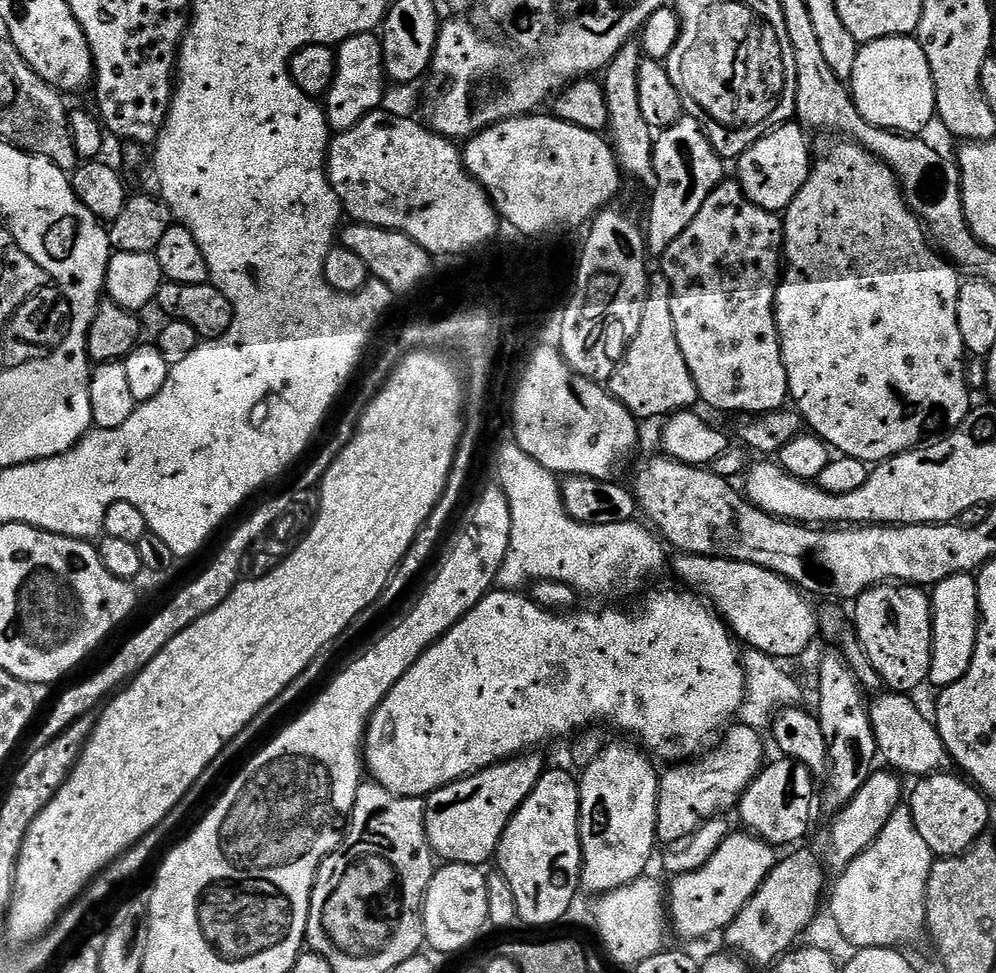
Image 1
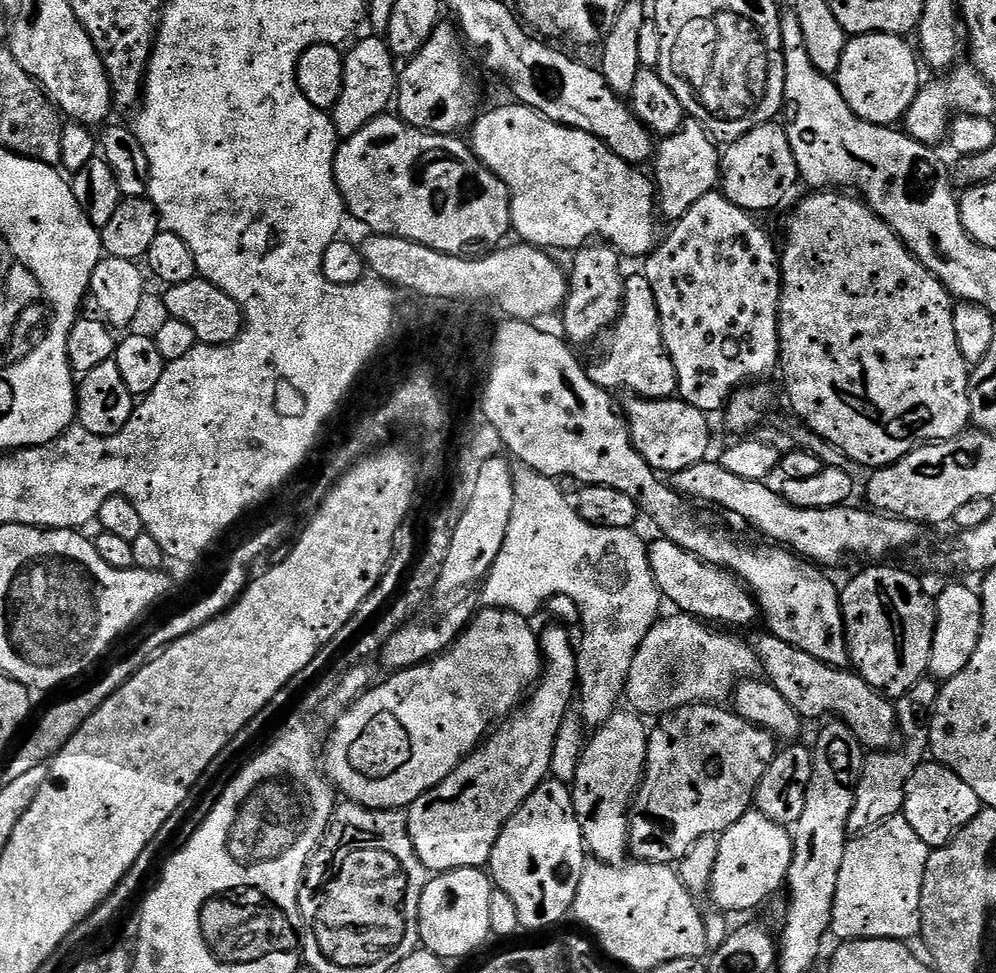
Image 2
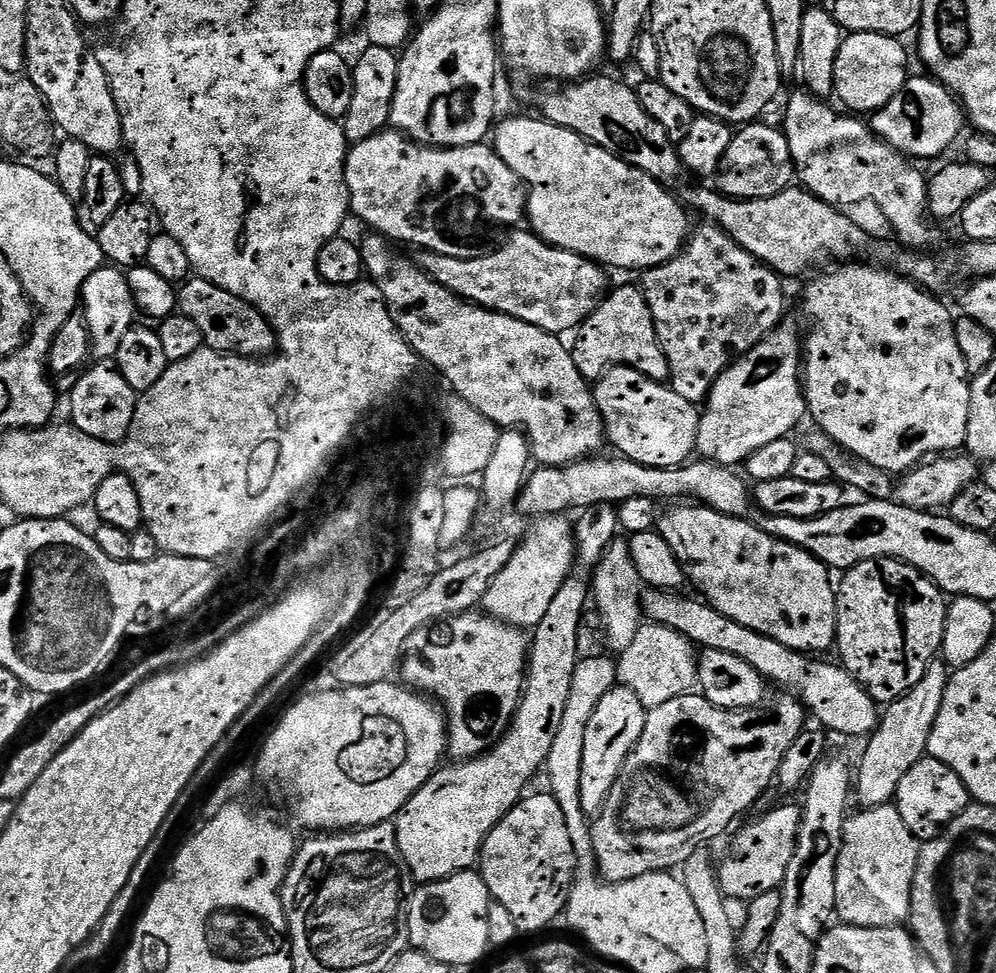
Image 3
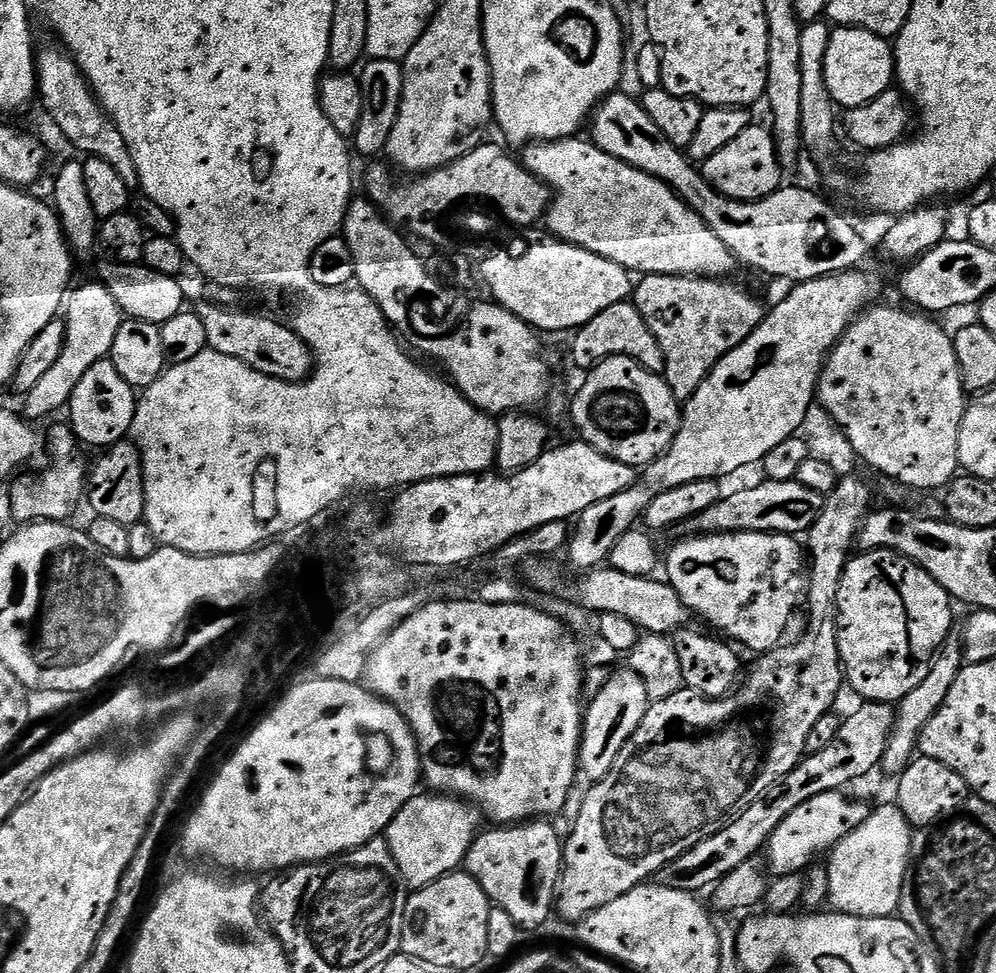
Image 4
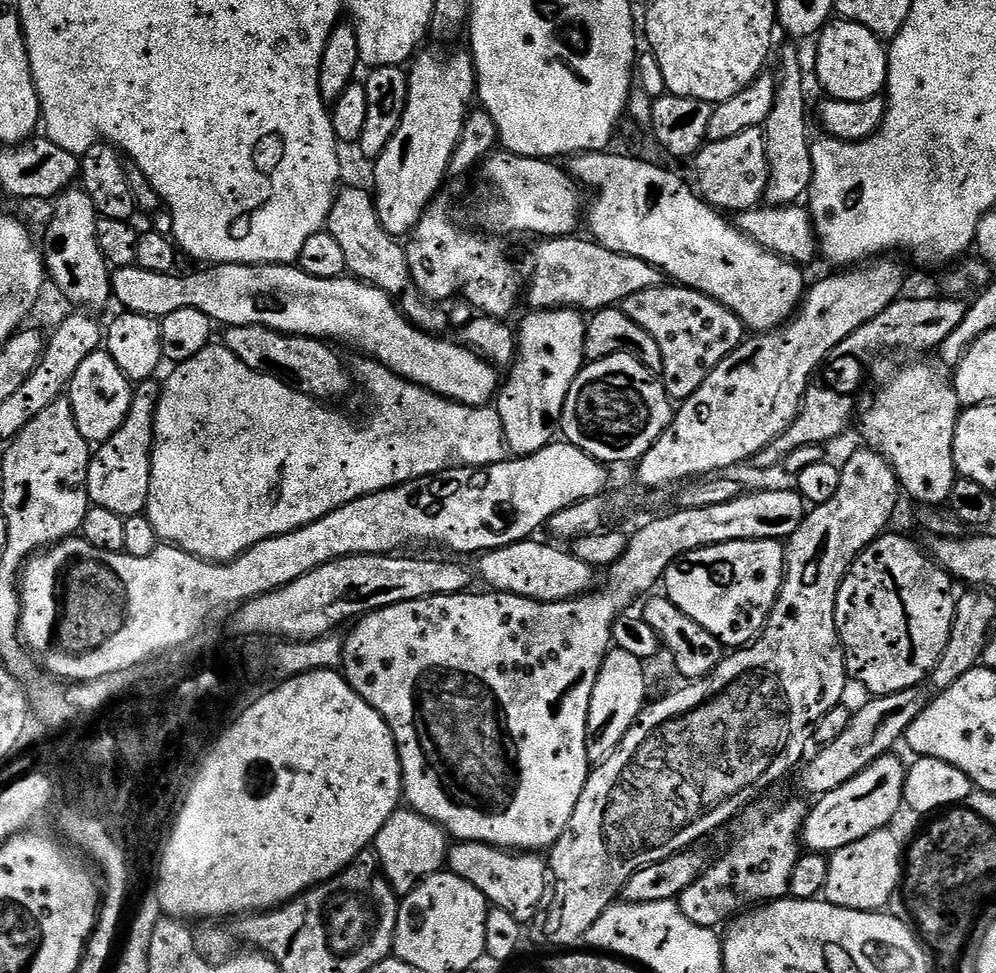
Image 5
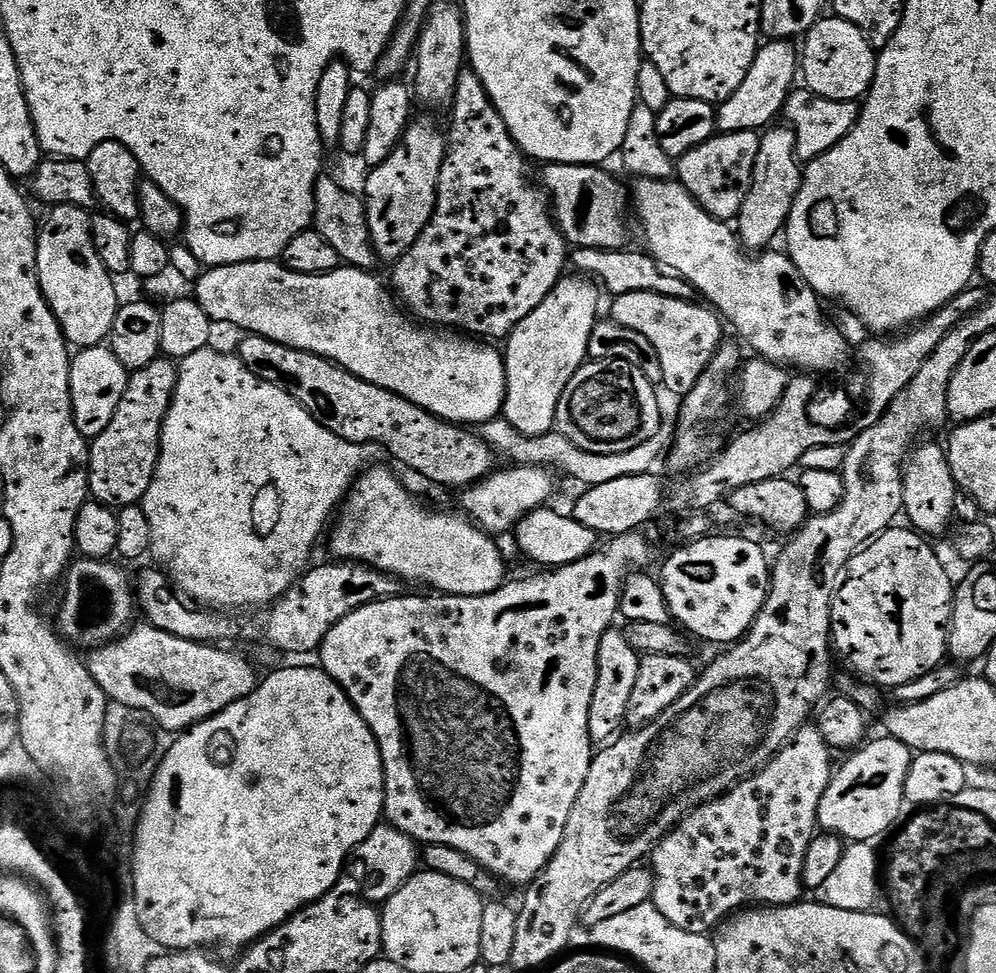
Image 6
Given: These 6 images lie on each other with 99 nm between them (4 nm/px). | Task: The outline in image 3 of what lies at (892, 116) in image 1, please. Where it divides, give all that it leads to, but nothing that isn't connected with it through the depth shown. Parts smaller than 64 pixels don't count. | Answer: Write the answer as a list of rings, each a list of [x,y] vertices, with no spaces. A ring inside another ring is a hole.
[[[849,32],[843,37],[840,49],[835,49],[834,59],[830,64],[830,84],[834,96],[845,104],[852,114],[871,114],[876,112],[890,98],[901,95],[905,91],[910,75],[908,69],[908,52],[901,41],[886,34],[870,34],[869,32]]]

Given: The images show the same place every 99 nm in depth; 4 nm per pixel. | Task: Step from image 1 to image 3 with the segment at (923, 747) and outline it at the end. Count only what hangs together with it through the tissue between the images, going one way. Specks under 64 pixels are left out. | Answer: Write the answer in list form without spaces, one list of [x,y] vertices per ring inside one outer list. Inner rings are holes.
[[[648,590],[642,596],[642,612],[651,623],[661,624],[670,630],[682,633],[690,642],[701,649],[722,650],[722,654],[734,654],[734,658],[742,658],[749,666],[754,666],[765,681],[773,685],[781,684],[781,689],[795,694],[805,709],[816,715],[821,729],[829,733],[837,732],[840,736],[861,736],[867,738],[876,730],[882,715],[875,700],[860,683],[850,675],[839,663],[827,664],[824,658],[813,658],[811,655],[794,650],[790,646],[782,646],[782,642],[774,642],[774,638],[766,638],[766,634],[758,634],[758,630],[750,630],[750,626],[742,626],[742,622],[734,622],[734,618],[726,618],[714,606],[703,599],[691,600],[688,596],[680,596],[676,590]]]

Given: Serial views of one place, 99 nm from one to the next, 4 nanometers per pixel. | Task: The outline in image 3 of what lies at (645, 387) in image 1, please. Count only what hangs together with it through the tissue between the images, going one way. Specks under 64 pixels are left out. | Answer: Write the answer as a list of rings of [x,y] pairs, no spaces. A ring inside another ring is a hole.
[[[632,284],[615,288],[605,295],[600,305],[576,329],[576,341],[570,344],[574,366],[578,366],[582,378],[589,382],[599,380],[610,368],[633,368],[651,380],[667,381],[666,354],[662,354],[662,346],[654,330],[654,318],[650,314],[650,306],[646,306],[643,291]]]

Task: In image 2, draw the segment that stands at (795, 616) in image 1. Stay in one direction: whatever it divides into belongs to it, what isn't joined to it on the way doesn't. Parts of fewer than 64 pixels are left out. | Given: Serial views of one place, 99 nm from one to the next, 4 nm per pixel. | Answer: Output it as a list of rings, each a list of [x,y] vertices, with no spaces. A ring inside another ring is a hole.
[[[659,538],[648,544],[650,569],[654,580],[660,588],[660,595],[668,600],[681,613],[694,616],[701,622],[721,620],[724,624],[733,624],[736,628],[744,628],[758,620],[758,601],[747,584],[735,576],[733,572],[718,567],[717,564],[707,564],[701,556],[690,554],[673,540]]]

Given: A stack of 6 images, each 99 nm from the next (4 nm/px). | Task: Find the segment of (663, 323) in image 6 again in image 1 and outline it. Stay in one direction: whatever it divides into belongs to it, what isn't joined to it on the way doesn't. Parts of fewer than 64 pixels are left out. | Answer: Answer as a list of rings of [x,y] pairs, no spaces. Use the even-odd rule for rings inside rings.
[[[722,182],[712,191],[710,198],[702,202],[702,210],[694,214],[694,222],[690,222],[690,226],[686,226],[686,230],[682,230],[682,234],[678,234],[678,238],[674,238],[670,246],[666,246],[664,255],[658,260],[658,271],[666,278],[670,288],[670,315],[674,317],[674,334],[678,334],[678,347],[682,350],[682,358],[686,358],[686,366],[690,366],[690,378],[694,378],[697,397],[701,401],[705,400],[716,412],[773,412],[785,407],[790,400],[786,366],[782,362],[780,335],[776,329],[776,286],[782,275],[784,221],[777,213],[762,210],[762,206],[750,202],[739,183],[728,183]]]

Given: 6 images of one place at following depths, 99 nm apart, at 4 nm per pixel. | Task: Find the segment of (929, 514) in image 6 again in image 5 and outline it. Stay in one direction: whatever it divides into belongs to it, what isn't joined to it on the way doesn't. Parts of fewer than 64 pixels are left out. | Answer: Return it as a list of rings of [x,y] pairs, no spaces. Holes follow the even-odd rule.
[[[908,364],[905,368],[898,369],[881,386],[880,393],[869,402],[868,409],[858,416],[858,432],[863,443],[887,458],[888,465],[900,479],[901,489],[907,495],[909,492],[920,506],[943,505],[958,479],[954,466],[954,430],[962,405],[958,402],[951,379],[947,375],[944,377],[945,373],[933,364]]]

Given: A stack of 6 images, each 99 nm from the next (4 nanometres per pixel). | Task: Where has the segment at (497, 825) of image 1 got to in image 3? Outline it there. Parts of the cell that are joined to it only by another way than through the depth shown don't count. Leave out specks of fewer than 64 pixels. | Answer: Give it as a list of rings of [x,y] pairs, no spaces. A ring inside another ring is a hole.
[[[595,504],[593,508],[583,509],[579,513],[580,521],[575,521],[575,565],[571,575],[566,577],[561,589],[554,596],[550,610],[542,622],[538,622],[530,636],[530,651],[524,690],[516,715],[512,718],[503,739],[495,744],[489,752],[474,760],[457,763],[456,768],[441,767],[411,796],[397,816],[394,817],[396,837],[402,850],[402,858],[412,871],[413,881],[430,884],[433,880],[444,880],[456,872],[471,869],[480,857],[480,850],[489,836],[490,830],[500,824],[501,818],[509,812],[529,791],[528,783],[541,774],[548,763],[548,755],[554,746],[558,730],[565,717],[566,704],[570,699],[575,668],[582,659],[580,652],[580,623],[584,620],[584,607],[590,604],[590,581],[598,563],[605,556],[608,548],[618,539],[621,531],[620,517],[611,504]]]

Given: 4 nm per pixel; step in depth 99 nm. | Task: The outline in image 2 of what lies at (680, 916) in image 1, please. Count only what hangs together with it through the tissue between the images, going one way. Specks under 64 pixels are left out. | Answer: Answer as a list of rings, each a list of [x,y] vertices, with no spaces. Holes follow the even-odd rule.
[[[750,810],[718,837],[718,862],[714,862],[710,897],[721,913],[748,912],[764,904],[785,887],[792,861],[792,832],[758,810]]]

